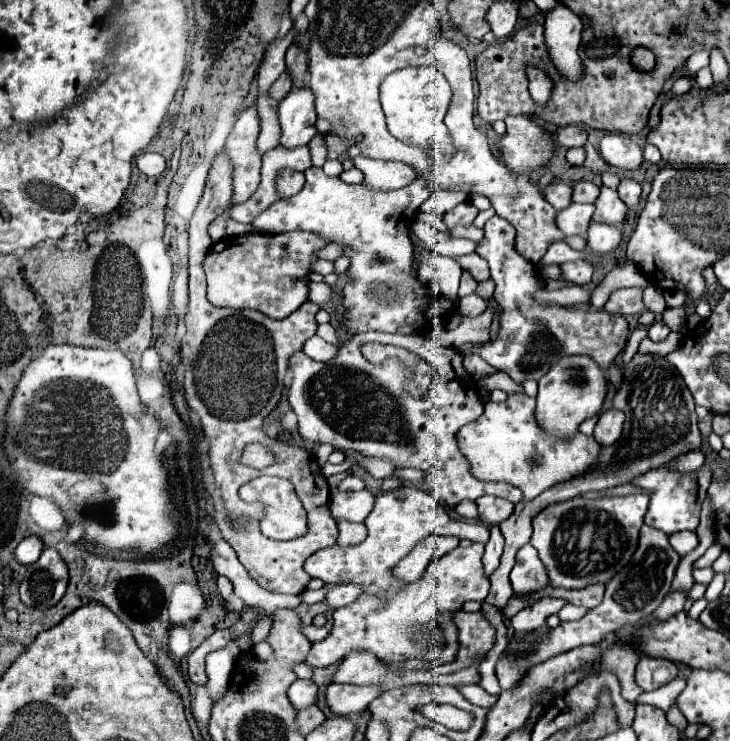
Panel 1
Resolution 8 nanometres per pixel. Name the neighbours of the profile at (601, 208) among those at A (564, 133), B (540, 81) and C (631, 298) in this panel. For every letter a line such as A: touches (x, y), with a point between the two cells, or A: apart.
A: apart
B: apart
C: apart

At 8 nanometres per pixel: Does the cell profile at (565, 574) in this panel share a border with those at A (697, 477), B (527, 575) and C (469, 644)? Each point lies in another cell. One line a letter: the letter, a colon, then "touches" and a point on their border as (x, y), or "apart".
A: touches (647, 510)
B: touches (541, 561)
C: apart

